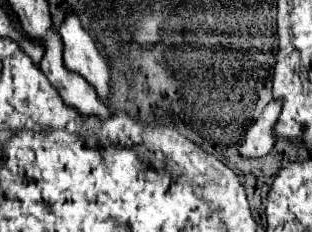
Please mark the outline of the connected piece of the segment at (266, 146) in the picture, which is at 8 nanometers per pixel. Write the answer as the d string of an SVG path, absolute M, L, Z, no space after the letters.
M271 100L267 104L261 118L251 126L251 130L247 130L245 142L239 148L241 156L259 158L259 156L265 156L265 154L269 154L273 150L273 146L277 142L273 130L275 130L277 118L281 114L281 106L283 106L281 100Z

